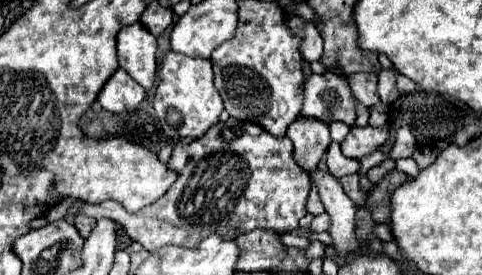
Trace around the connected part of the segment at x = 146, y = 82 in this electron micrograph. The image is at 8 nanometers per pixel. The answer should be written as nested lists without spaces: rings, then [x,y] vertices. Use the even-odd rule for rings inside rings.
[[[133,23],[117,33],[119,67],[125,69],[143,89],[151,89],[157,75],[157,41],[141,25]]]

